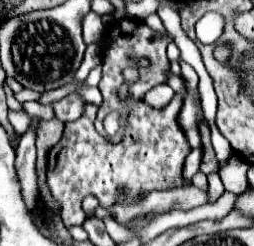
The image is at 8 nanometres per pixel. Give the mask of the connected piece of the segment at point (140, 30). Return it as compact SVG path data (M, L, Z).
M122 19L122 21L114 23L114 25L106 31L106 43L104 43L104 47L102 47L104 73L102 73L102 81L100 81L100 85L98 85L103 99L94 121L96 131L98 131L100 135L105 138L108 137L102 122L106 115L112 113L112 111L122 111L122 103L118 101L116 91L118 91L118 87L124 83L122 71L124 71L126 67L134 65L132 55L134 55L134 57L150 57L150 61L152 61L150 67L138 69L140 77L138 77L138 81L136 81L134 85L130 85L130 95L132 95L132 99L142 99L144 93L146 93L150 87L154 87L154 85L158 85L158 83L166 83L166 69L170 67L170 61L168 61L168 57L166 57L166 45L168 45L170 41L172 41L170 35L160 37L160 35L154 33L148 25L144 25L144 23L138 23L138 25L136 25L136 21L132 21L132 19Z

